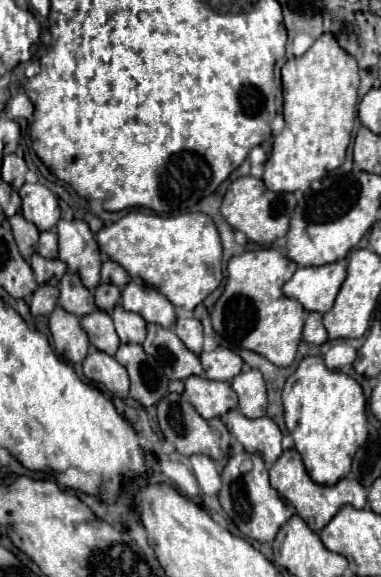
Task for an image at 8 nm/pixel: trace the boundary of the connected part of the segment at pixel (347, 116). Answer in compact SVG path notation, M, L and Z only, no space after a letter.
M324 33L302 55L288 59L282 67L284 87L284 129L274 137L272 153L264 165L262 181L276 193L306 191L312 181L344 163L346 147L356 119L358 105L358 65L338 41Z

